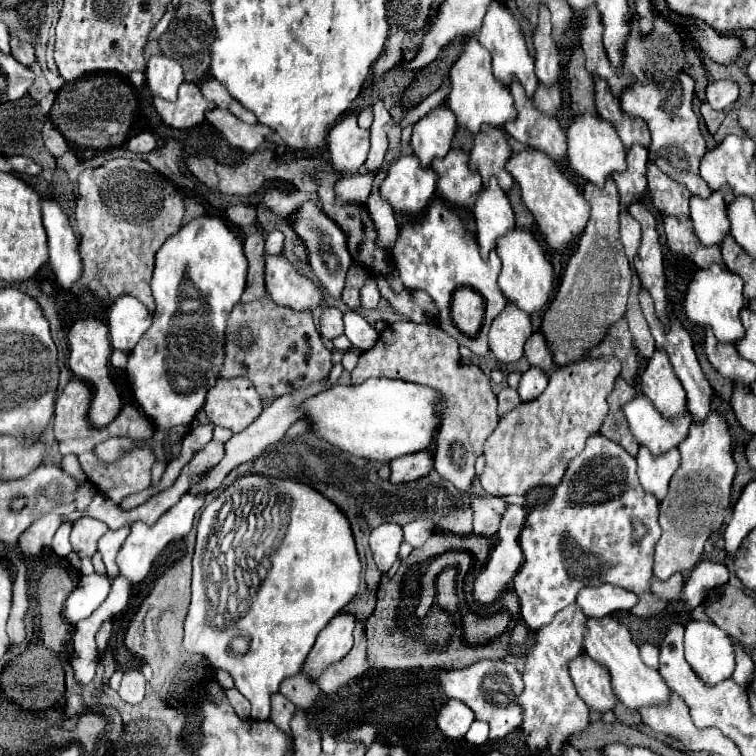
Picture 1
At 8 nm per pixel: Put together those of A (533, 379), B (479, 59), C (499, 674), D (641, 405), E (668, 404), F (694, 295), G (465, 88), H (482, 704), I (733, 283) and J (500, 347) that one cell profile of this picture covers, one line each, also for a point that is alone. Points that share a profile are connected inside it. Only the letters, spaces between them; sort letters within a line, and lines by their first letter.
A
B G
C H
D
E
F I
J

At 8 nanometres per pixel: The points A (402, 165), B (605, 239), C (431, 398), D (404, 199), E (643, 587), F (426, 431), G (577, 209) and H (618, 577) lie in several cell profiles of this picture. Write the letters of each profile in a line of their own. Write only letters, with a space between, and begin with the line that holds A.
A D
B
C F
E H
G

